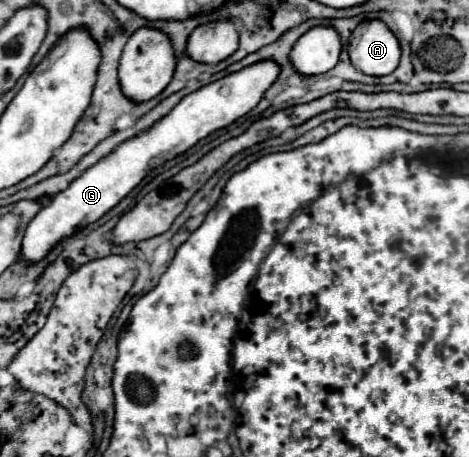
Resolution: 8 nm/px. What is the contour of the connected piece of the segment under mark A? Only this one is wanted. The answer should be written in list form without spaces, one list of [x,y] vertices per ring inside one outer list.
[[[379,20],[361,22],[349,38],[351,62],[365,74],[385,76],[399,66],[401,46],[389,26]]]

